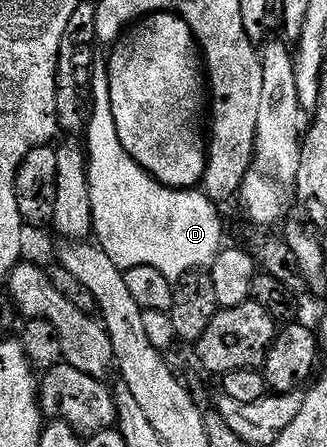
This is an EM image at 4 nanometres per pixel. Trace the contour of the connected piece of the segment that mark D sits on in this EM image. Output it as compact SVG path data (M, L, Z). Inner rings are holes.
M104 61L92 67L92 103L90 118L86 123L86 154L95 242L106 253L106 257L110 257L110 261L114 261L114 265L118 265L123 272L138 265L150 265L150 269L158 269L158 273L162 273L168 279L179 281L186 275L207 268L220 254L225 242L224 223L220 220L219 209L216 208L219 206L209 199L203 190L162 186L132 160L130 153L126 153L118 137L118 129L114 125L114 113L110 105L108 64Z

